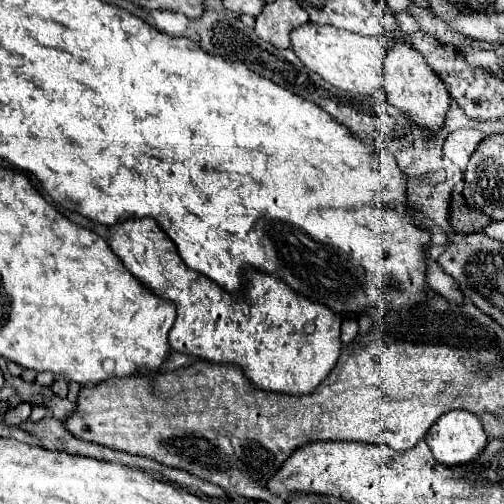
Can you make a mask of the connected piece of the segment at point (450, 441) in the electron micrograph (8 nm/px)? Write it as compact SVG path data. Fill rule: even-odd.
M463 409L441 415L425 437L433 457L443 465L473 461L487 445L487 435L475 413Z

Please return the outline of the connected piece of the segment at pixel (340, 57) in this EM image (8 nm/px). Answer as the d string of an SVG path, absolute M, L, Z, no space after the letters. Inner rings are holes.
M307 21L301 27L291 31L291 49L303 61L305 67L309 67L317 75L321 75L327 83L331 83L343 91L363 93L363 95L369 95L371 91L381 89L381 87L385 91L385 85L381 83L379 67L387 55L389 43L391 43L391 37L387 37L387 35L383 35L381 39L361 37L361 35L349 33L349 31L333 29L331 25L323 27L323 25L311 23L311 21Z

